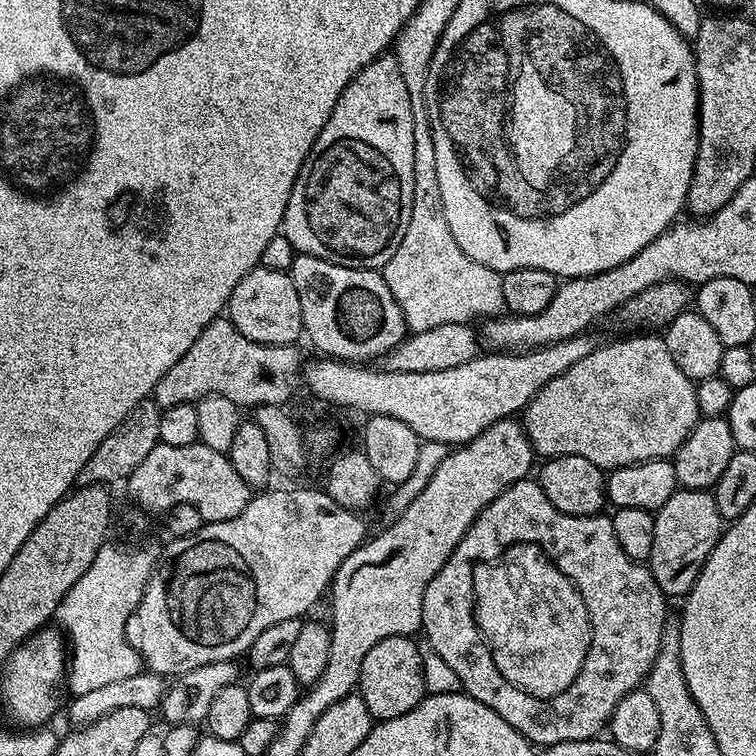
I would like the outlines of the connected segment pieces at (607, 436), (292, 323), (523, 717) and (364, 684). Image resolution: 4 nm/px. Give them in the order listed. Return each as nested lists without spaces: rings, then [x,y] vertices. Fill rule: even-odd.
[[[656,334],[648,335],[652,336],[632,336],[629,340],[616,340],[613,344],[601,343],[600,347],[594,350],[594,354],[586,354],[586,358],[582,358],[582,362],[574,362],[574,366],[570,366],[570,370],[566,370],[566,374],[558,374],[558,378],[546,382],[546,386],[542,386],[542,390],[538,390],[538,394],[534,394],[534,398],[522,413],[522,423],[524,433],[527,434],[528,441],[532,443],[533,453],[537,457],[581,456],[586,458],[586,462],[594,462],[594,466],[598,466],[602,470],[641,464],[647,460],[663,460],[675,457],[684,439],[694,430],[696,421],[701,419],[696,386],[689,376],[682,374],[682,370],[678,370],[674,358],[670,358],[670,354],[666,350],[664,339]]]
[[[259,266],[247,272],[242,282],[234,286],[234,294],[230,294],[228,299],[226,316],[242,335],[259,344],[295,345],[304,331],[298,290],[289,273]]]
[[[525,478],[510,485],[502,494],[498,494],[498,498],[494,498],[494,502],[490,502],[490,506],[480,511],[478,518],[474,518],[474,522],[466,530],[462,542],[458,542],[454,554],[450,554],[442,570],[438,570],[434,578],[430,578],[430,586],[426,586],[426,594],[422,598],[420,627],[426,643],[447,662],[454,674],[458,674],[460,687],[467,695],[482,702],[482,706],[490,706],[494,714],[506,718],[506,722],[510,722],[510,726],[514,726],[514,730],[518,730],[518,734],[522,734],[534,746],[547,746],[558,742],[595,740],[607,729],[618,702],[648,679],[648,672],[654,666],[654,658],[664,637],[664,625],[669,619],[667,603],[669,601],[658,582],[654,582],[654,574],[647,563],[630,559],[626,550],[618,546],[611,515],[571,516],[560,512],[554,502],[546,498],[540,483],[535,479]],[[513,544],[540,545],[556,563],[558,570],[562,570],[562,574],[566,574],[566,578],[574,582],[574,586],[582,594],[582,602],[586,602],[586,610],[592,615],[592,641],[586,654],[586,662],[582,662],[578,678],[574,678],[574,682],[570,682],[570,686],[552,700],[534,698],[506,682],[494,662],[491,648],[484,643],[480,628],[476,625],[472,569],[481,562],[499,560],[500,555]]]
[[[391,636],[382,638],[378,646],[362,658],[358,694],[366,702],[366,710],[370,710],[373,721],[379,722],[398,718],[424,699],[424,679],[422,678],[422,658],[420,644],[412,636]]]

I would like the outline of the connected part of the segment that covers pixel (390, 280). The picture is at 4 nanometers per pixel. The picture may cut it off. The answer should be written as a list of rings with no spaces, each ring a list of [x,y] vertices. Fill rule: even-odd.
[[[423,198],[413,200],[406,238],[402,238],[402,246],[394,250],[394,258],[384,264],[382,273],[412,332],[446,326],[446,322],[472,324],[485,318],[503,316],[506,312],[501,273],[467,256],[462,246],[454,242],[443,208],[431,208]]]

